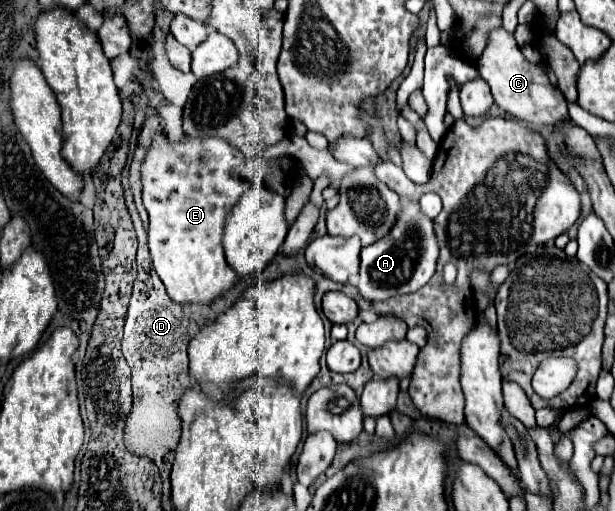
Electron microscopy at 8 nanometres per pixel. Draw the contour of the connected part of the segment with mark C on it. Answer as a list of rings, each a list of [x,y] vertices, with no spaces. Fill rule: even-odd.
[[[495,28],[489,32],[487,48],[479,56],[475,68],[477,68],[479,76],[489,82],[495,102],[505,112],[509,112],[513,118],[529,122],[537,128],[541,128],[541,126],[553,128],[557,122],[569,118],[563,94],[549,84],[545,72],[539,66],[525,60],[513,34],[509,34],[505,28]]]

